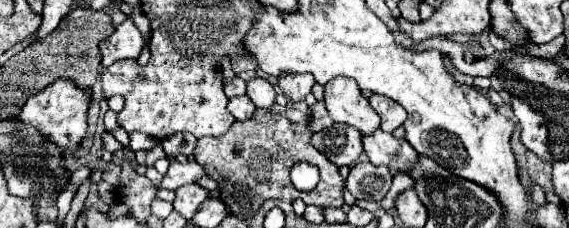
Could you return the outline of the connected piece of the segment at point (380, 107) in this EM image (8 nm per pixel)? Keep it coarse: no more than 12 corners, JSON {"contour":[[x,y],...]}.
{"contour":[[373,94],[381,130],[393,132],[407,118],[395,100]]}

